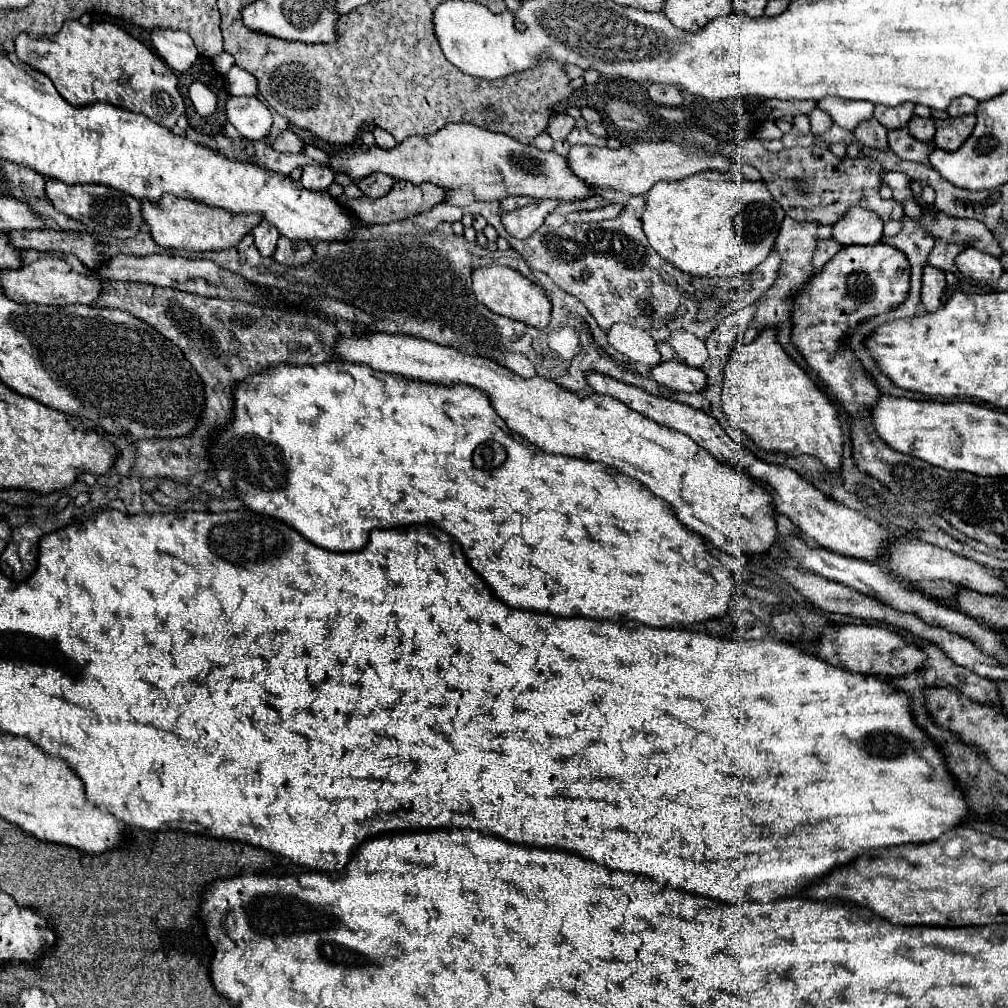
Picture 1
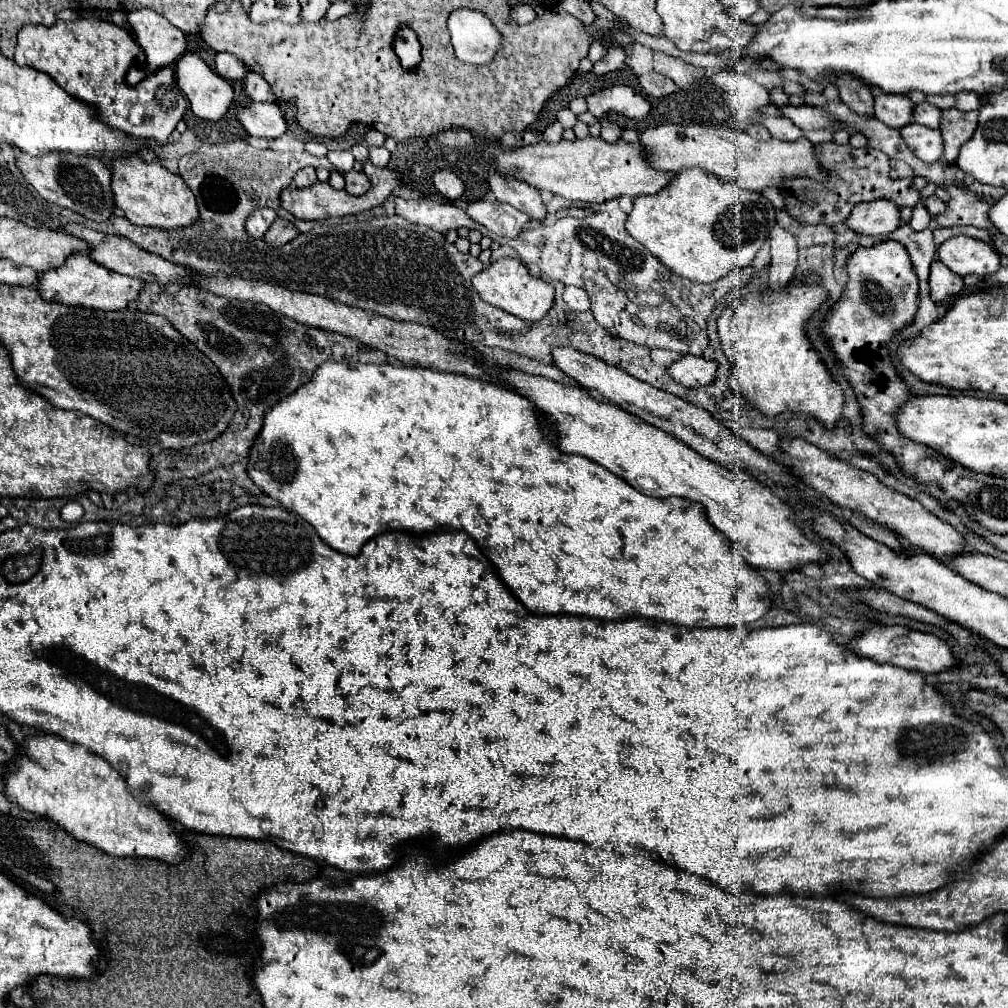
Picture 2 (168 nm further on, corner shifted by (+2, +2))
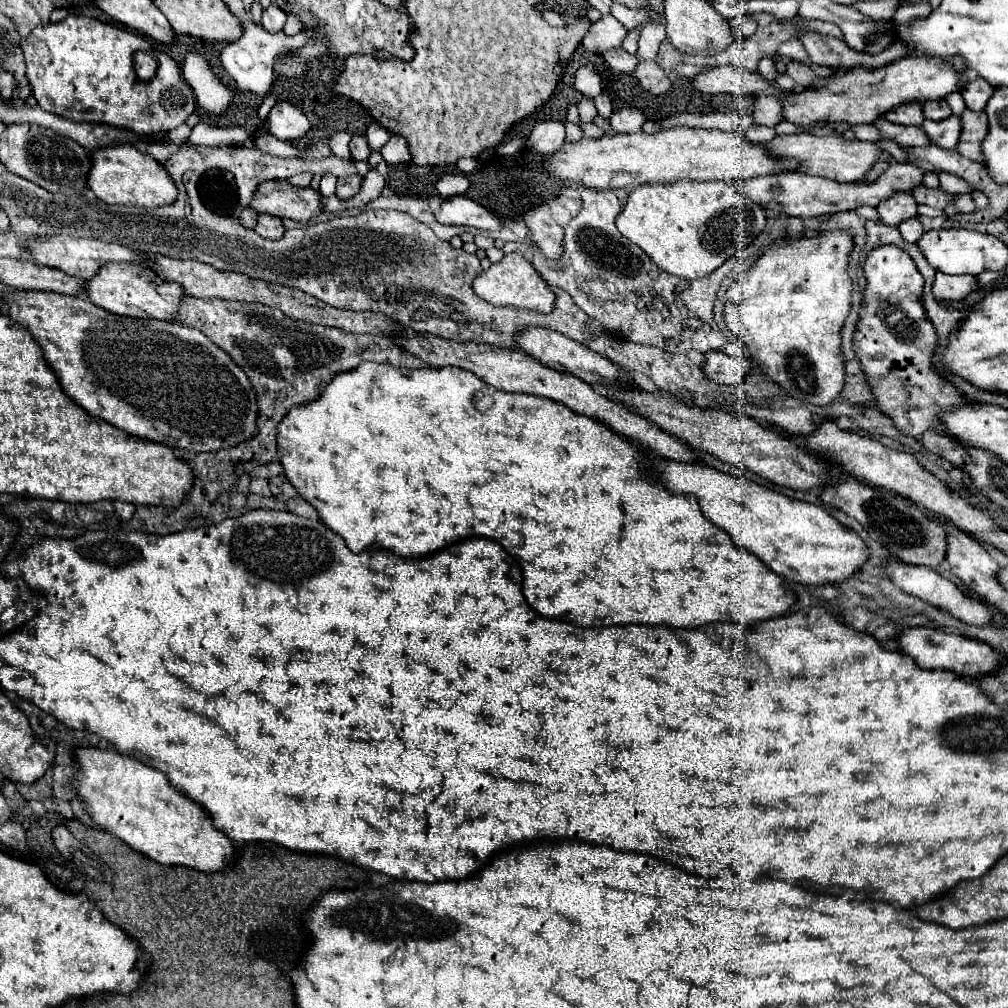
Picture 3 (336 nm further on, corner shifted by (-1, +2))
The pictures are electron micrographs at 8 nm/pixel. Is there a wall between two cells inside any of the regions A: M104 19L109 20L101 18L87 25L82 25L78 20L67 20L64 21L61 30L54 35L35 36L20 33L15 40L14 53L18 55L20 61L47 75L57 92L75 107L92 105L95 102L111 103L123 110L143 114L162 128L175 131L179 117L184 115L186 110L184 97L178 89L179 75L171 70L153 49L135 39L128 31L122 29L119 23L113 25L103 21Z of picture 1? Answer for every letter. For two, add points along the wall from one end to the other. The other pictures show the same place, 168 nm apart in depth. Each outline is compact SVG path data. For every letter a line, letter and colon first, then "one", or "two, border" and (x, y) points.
A: one

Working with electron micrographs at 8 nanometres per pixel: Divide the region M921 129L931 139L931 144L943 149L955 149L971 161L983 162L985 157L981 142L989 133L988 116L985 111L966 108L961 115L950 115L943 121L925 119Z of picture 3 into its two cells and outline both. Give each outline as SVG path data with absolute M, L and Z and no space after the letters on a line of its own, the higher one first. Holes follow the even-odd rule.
M966 108L961 114L962 131L956 150L971 161L983 162L985 157L981 142L989 133L988 116L985 111L972 111Z
M953 114L943 121L925 119L921 129L931 139L931 144L943 147L943 149L955 149L961 137L961 115Z

